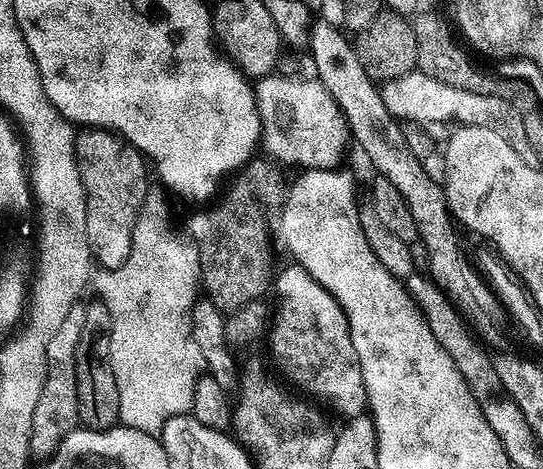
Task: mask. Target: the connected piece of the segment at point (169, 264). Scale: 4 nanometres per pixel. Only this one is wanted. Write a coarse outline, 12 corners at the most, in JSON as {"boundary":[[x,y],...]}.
{"boundary":[[148,190],[125,265],[95,275],[119,423],[190,412],[199,254]]}

